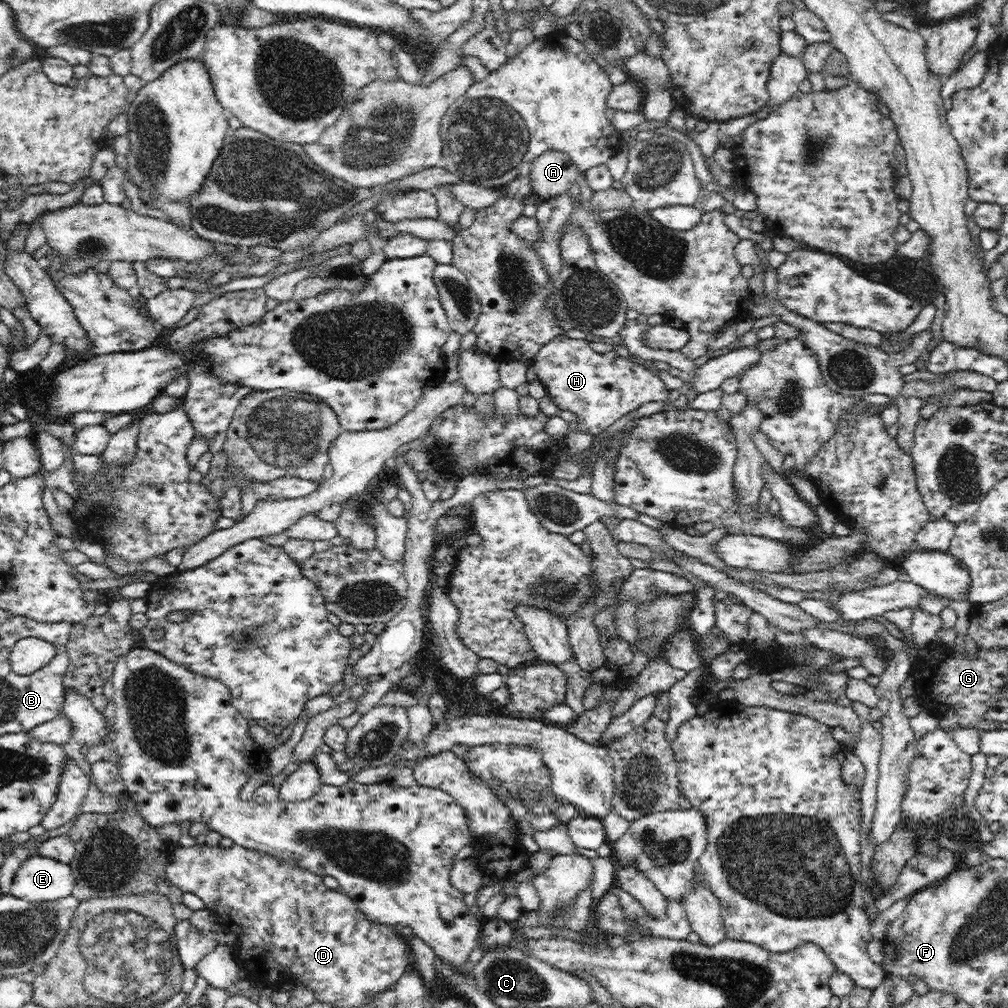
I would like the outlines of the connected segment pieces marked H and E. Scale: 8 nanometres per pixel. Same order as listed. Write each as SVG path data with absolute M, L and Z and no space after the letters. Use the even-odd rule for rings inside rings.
M566 335L542 345L532 364L538 379L560 410L570 410L578 417L577 427L598 436L616 420L646 402L664 402L669 389L641 363L622 357L615 350L598 353L590 348L585 336L572 340Z
M32 854L13 876L10 892L28 902L60 900L72 895L74 884L76 879L69 864Z

